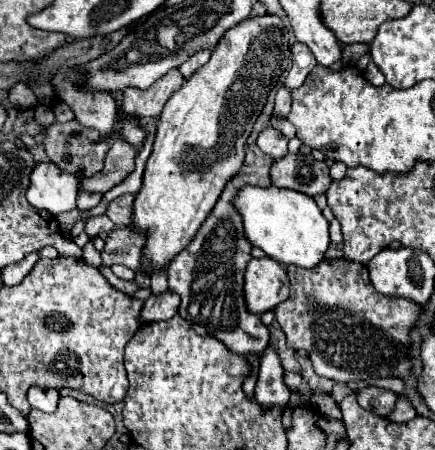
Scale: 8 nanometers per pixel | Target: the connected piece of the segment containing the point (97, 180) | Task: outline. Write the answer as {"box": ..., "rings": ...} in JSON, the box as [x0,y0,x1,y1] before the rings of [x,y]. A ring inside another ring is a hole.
{"box":[82,140,138,192],"rings":[[[116,140],[108,152],[108,160],[104,164],[104,170],[96,176],[82,180],[82,190],[88,192],[108,192],[110,188],[118,186],[128,174],[134,172],[134,160],[138,152],[132,144],[126,140]]]}

